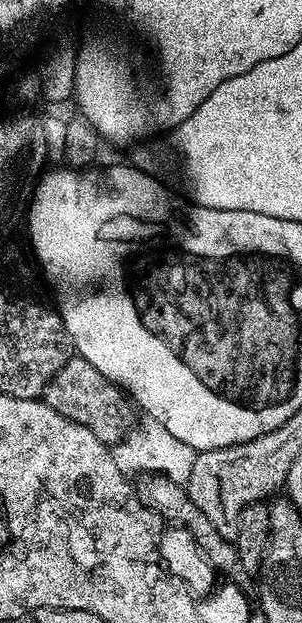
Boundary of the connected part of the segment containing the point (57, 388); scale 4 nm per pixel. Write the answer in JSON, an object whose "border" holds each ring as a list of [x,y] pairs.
{"border":[[[72,355],[49,383],[44,394],[46,405],[58,414],[86,427],[107,447],[121,442],[130,425],[131,402],[119,386],[114,385],[100,371],[96,371],[83,357]]]}

